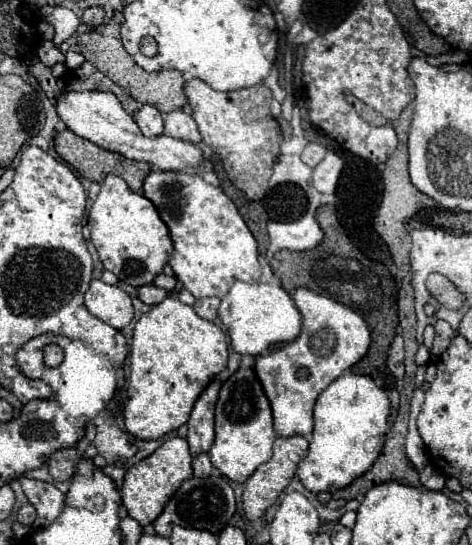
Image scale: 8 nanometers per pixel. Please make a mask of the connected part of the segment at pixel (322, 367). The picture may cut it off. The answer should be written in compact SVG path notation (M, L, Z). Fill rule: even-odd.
M298 288L294 302L302 314L300 336L268 356L258 356L254 366L272 406L276 436L310 436L314 428L312 408L320 392L354 366L370 348L370 330L364 318L352 308L328 296L314 294L308 288Z

